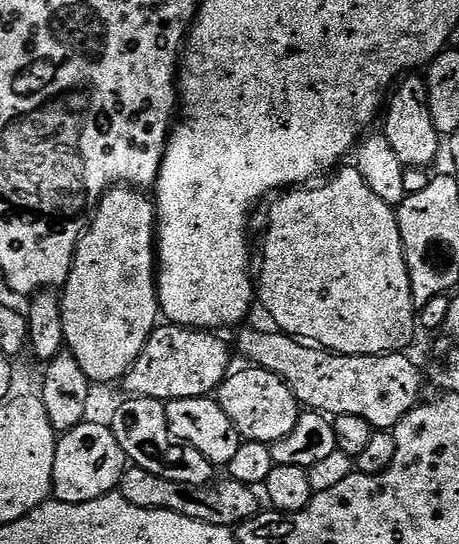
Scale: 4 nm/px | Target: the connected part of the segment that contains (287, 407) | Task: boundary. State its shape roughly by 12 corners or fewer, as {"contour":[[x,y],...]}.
{"contour":[[235,369],[220,408],[243,439],[269,444],[296,428],[300,404],[267,370]]}

